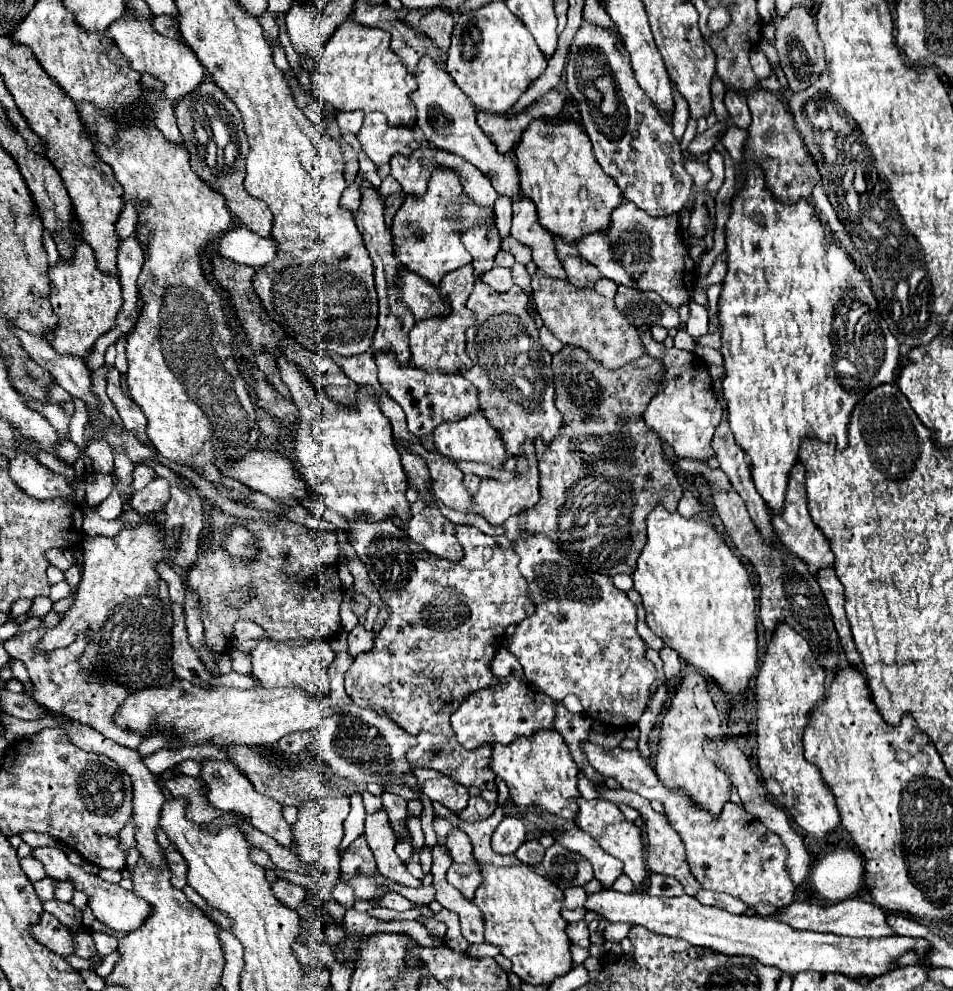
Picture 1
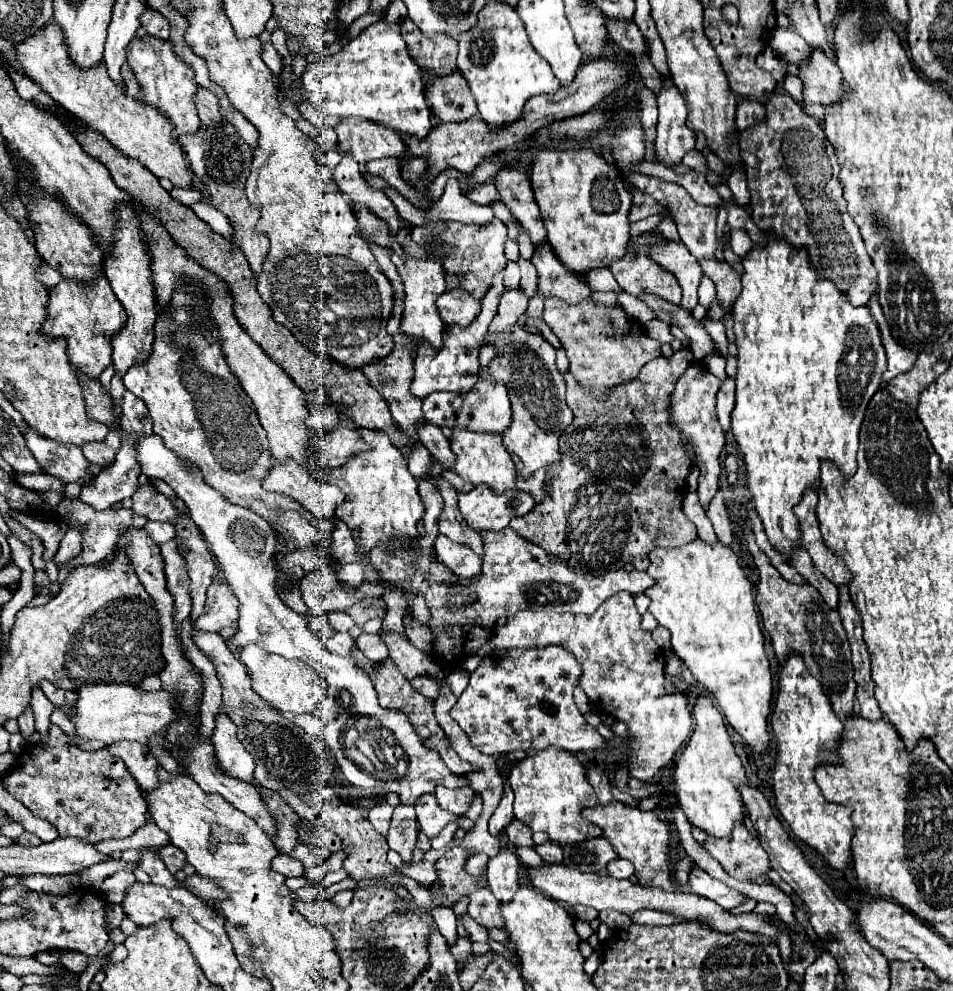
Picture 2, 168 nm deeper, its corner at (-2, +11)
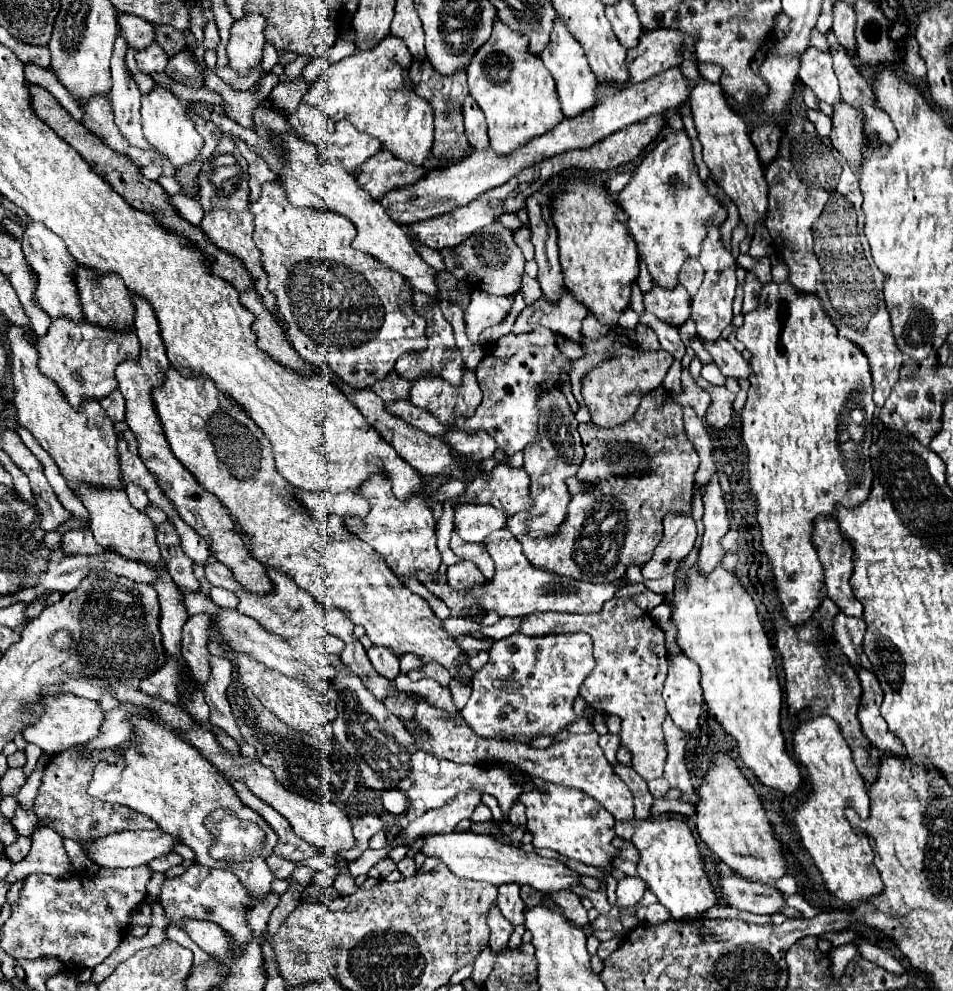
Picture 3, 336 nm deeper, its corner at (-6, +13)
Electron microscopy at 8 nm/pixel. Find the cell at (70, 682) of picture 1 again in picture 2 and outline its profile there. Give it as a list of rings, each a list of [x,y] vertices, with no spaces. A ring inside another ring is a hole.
[[[41,681],[41,689],[45,691],[47,699],[53,705],[65,705],[65,703],[75,703],[77,701],[77,691],[73,691],[73,689],[59,689],[51,681]]]

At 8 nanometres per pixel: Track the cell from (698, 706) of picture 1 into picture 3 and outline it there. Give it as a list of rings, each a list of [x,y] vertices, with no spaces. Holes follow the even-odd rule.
[[[721,751],[711,755],[711,769],[705,773],[705,783],[699,789],[701,801],[697,803],[697,833],[703,843],[721,863],[735,875],[753,879],[757,883],[773,883],[787,871],[781,843],[775,839],[773,827],[765,815],[763,803],[749,781],[741,775],[733,759]]]

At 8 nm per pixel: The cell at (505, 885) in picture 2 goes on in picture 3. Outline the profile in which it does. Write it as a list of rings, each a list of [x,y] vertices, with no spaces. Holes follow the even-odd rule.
[[[515,883],[509,885],[501,885],[499,887],[499,897],[497,897],[497,907],[501,909],[503,917],[513,925],[525,925],[525,903],[519,897],[519,887]]]

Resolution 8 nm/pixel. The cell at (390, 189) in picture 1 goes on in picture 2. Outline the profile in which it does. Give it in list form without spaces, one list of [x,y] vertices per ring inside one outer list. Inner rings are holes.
[[[493,219],[491,223],[485,223],[485,225],[467,225],[467,223],[459,223],[459,221],[449,221],[449,223],[433,223],[433,225],[411,229],[411,237],[417,245],[429,243],[435,235],[439,239],[443,239],[445,243],[453,243],[457,247],[457,251],[451,253],[449,259],[445,259],[445,271],[451,275],[457,275],[459,269],[463,273],[473,271],[481,281],[491,285],[491,277],[507,265],[507,259],[503,253],[503,245],[507,241],[507,225],[499,219]]]

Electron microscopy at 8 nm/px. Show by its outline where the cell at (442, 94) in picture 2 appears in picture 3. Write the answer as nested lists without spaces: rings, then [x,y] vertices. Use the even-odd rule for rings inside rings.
[[[467,97],[463,103],[463,119],[465,119],[465,135],[469,139],[469,145],[475,151],[487,149],[489,137],[487,137],[485,115],[481,115],[481,107],[477,107],[477,103],[473,103],[473,97]]]

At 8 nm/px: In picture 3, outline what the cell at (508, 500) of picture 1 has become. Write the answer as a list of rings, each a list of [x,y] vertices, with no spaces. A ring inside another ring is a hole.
[[[459,505],[455,513],[455,531],[467,543],[481,543],[485,537],[505,527],[507,517],[489,505]]]

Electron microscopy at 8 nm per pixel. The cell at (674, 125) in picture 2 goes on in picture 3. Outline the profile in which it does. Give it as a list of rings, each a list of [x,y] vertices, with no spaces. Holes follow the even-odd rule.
[[[683,131],[667,133],[663,141],[643,157],[625,189],[617,195],[617,205],[629,215],[627,229],[653,283],[663,289],[673,289],[679,283],[677,277],[685,259],[697,259],[707,229],[711,225],[719,227],[727,217],[727,211],[717,203],[717,199],[709,197],[699,179],[691,141]]]

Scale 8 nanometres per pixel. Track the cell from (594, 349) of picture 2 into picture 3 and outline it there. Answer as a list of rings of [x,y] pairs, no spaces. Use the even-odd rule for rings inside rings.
[[[625,345],[619,349],[611,349],[611,351],[617,351],[619,357],[593,369],[583,379],[583,389],[581,389],[583,399],[587,403],[587,409],[591,413],[591,421],[597,427],[615,427],[619,423],[629,421],[635,415],[635,411],[641,403],[641,397],[655,391],[657,387],[661,387],[667,371],[673,363],[673,355],[663,351],[663,349],[647,353],[639,347]]]

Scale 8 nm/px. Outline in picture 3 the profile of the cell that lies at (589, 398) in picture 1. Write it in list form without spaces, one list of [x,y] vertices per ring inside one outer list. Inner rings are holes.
[[[685,369],[681,375],[685,391],[681,395],[667,393],[663,387],[653,391],[653,395],[645,395],[641,401],[641,407],[637,409],[637,415],[623,425],[617,425],[613,429],[601,429],[593,427],[593,423],[579,425],[581,441],[585,447],[585,463],[579,467],[577,477],[583,481],[593,481],[595,487],[587,493],[579,493],[571,497],[569,503],[569,515],[565,523],[561,525],[559,535],[553,539],[519,539],[523,545],[525,557],[529,563],[537,569],[569,577],[575,581],[589,581],[589,583],[611,583],[613,579],[625,577],[625,571],[629,565],[643,565],[653,557],[655,547],[661,541],[663,535],[663,517],[667,513],[679,511],[687,513],[693,499],[693,487],[695,487],[695,471],[699,467],[699,455],[689,441],[685,427],[683,427],[683,405],[689,405],[697,411],[697,415],[703,419],[711,397],[707,391],[703,391]]]

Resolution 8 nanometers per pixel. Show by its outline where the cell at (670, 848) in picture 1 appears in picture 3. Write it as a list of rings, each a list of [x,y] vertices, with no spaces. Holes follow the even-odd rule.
[[[737,875],[721,877],[721,889],[731,907],[755,915],[773,915],[783,911],[787,905],[785,895],[773,885],[749,883],[745,879],[737,879]]]

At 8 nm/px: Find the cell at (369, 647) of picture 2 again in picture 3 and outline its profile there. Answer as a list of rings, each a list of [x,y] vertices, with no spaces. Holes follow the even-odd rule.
[[[371,647],[367,651],[371,663],[373,663],[373,669],[385,677],[385,679],[395,679],[399,675],[399,659],[391,653],[391,651],[385,651],[385,647]]]

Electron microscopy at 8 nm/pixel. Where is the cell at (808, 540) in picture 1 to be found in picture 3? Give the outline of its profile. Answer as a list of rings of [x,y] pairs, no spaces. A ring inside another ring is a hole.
[[[817,519],[815,529],[813,529],[813,539],[815,539],[815,547],[819,551],[819,561],[825,571],[827,597],[831,601],[835,601],[835,605],[847,617],[861,617],[861,603],[853,597],[853,591],[849,585],[849,579],[853,575],[853,547],[851,547],[851,543],[843,537],[835,519]]]

